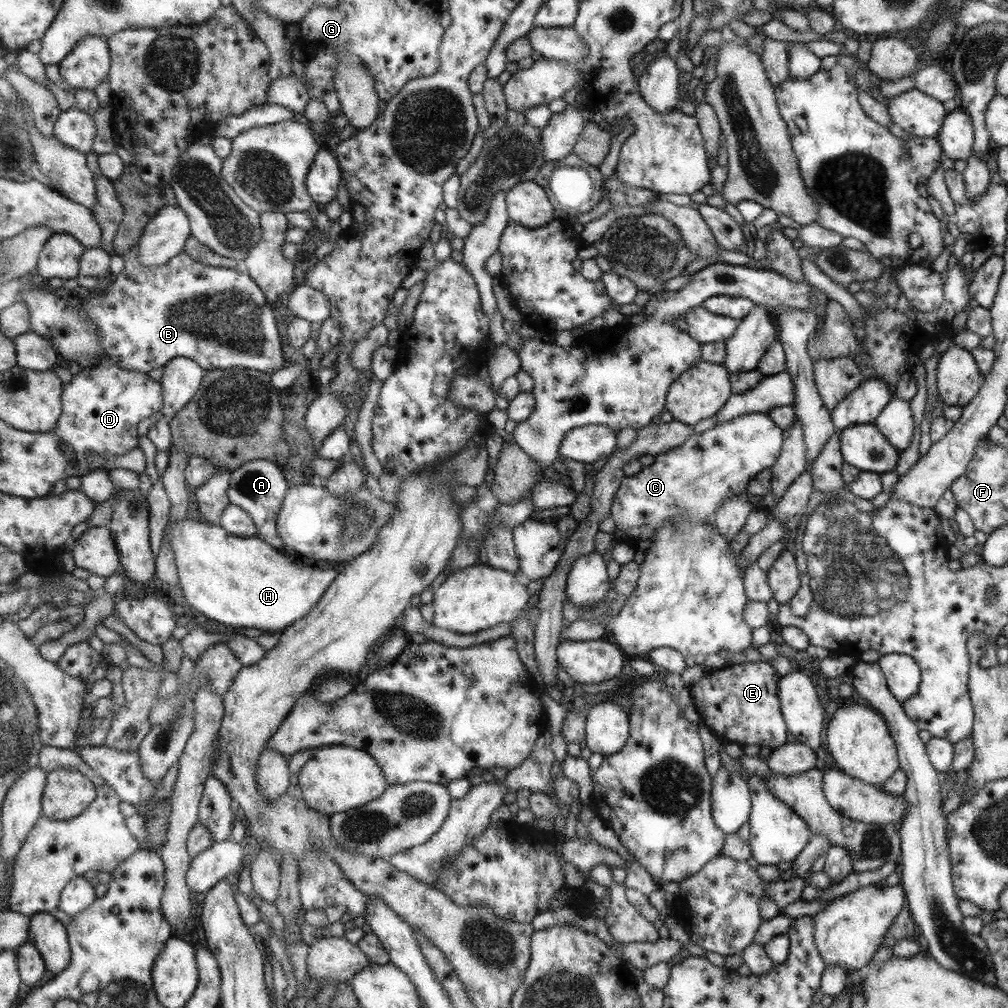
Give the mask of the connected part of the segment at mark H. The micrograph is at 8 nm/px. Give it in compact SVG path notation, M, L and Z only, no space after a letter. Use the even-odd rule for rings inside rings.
M202 517L199 520L193 520L193 518L185 518L183 522L175 524L169 532L166 532L169 535L170 547L175 551L175 558L178 568L178 573L180 574L180 588L188 601L188 604L202 613L204 616L216 620L221 624L228 624L234 626L243 626L243 627L253 627L259 628L268 634L269 631L281 630L282 632L292 626L296 620L304 619L305 616L315 609L316 606L320 603L320 600L324 598L324 594L327 592L328 588L333 584L333 581L338 577L338 575L343 570L345 566L343 562L332 562L332 569L318 569L314 565L303 565L295 557L289 557L283 550L275 548L273 545L264 542L260 537L239 537L234 536L232 533L225 531L225 528L222 528L220 525L209 524L205 522Z

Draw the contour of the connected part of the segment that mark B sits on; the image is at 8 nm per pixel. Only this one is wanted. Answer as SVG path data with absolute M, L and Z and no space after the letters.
M138 245L123 256L123 260L125 267L106 291L89 293L86 299L77 299L80 310L100 332L102 351L121 368L147 373L164 368L179 356L192 358L207 372L241 368L271 375L288 365L283 358L283 344L273 306L249 272L206 265L185 252L163 266L144 268L138 260Z

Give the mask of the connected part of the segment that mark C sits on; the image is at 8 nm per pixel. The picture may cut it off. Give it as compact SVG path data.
M766 414L737 416L737 419L731 422L715 425L700 434L694 433L685 443L656 455L653 464L643 467L637 475L622 476L610 504L610 516L621 543L634 548L637 541L651 539L663 523L678 514L695 516L697 521L709 522L722 500L741 494L753 476L769 470L776 463L780 457L781 442L784 442L781 440L781 428L775 426L772 418Z

